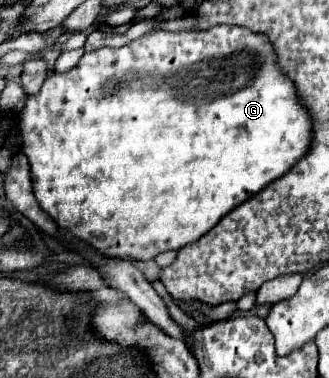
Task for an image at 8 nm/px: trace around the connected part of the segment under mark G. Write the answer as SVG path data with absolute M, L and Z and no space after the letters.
M216 25L206 31L152 31L140 39L112 49L102 47L84 53L74 69L68 73L52 73L40 93L26 97L26 105L20 113L22 125L22 151L30 163L30 177L34 195L38 195L40 207L56 221L64 231L82 239L92 249L106 257L128 257L128 259L154 259L158 253L170 249L182 249L188 243L196 243L206 235L228 211L256 195L268 183L288 173L296 161L300 161L312 141L312 119L308 109L294 91L292 79L278 67L276 49L264 33L254 33L238 25Z

